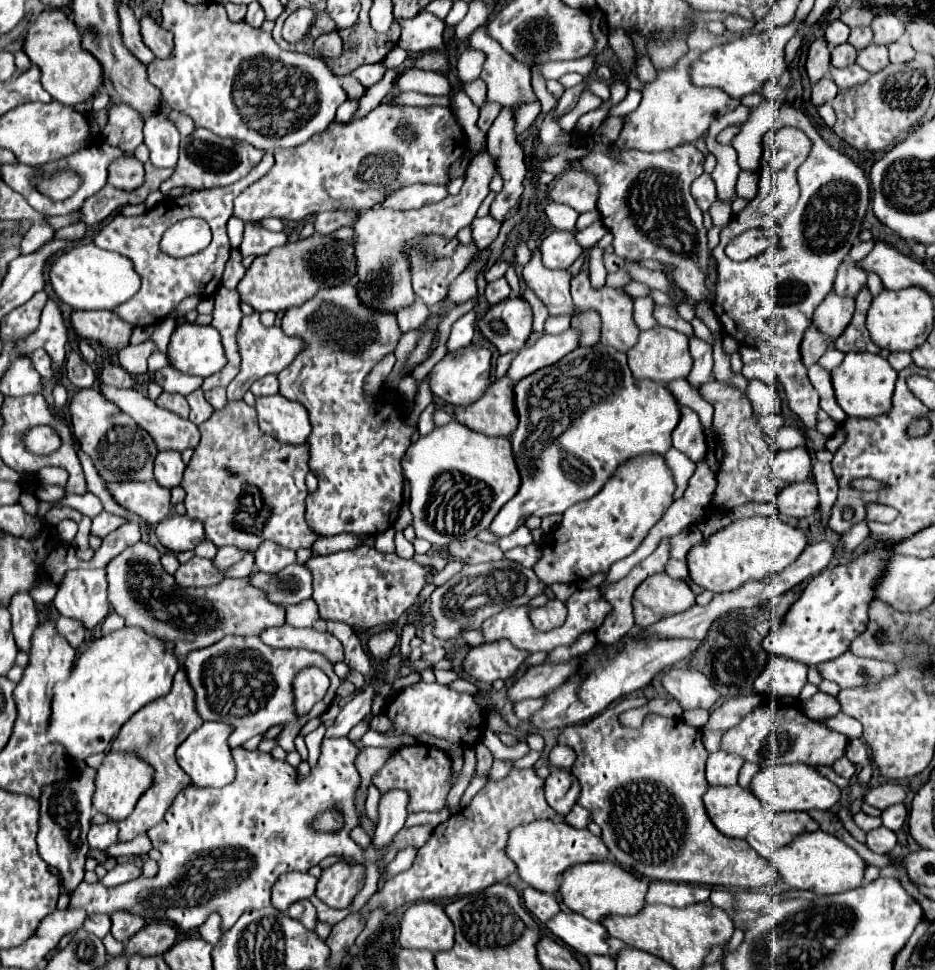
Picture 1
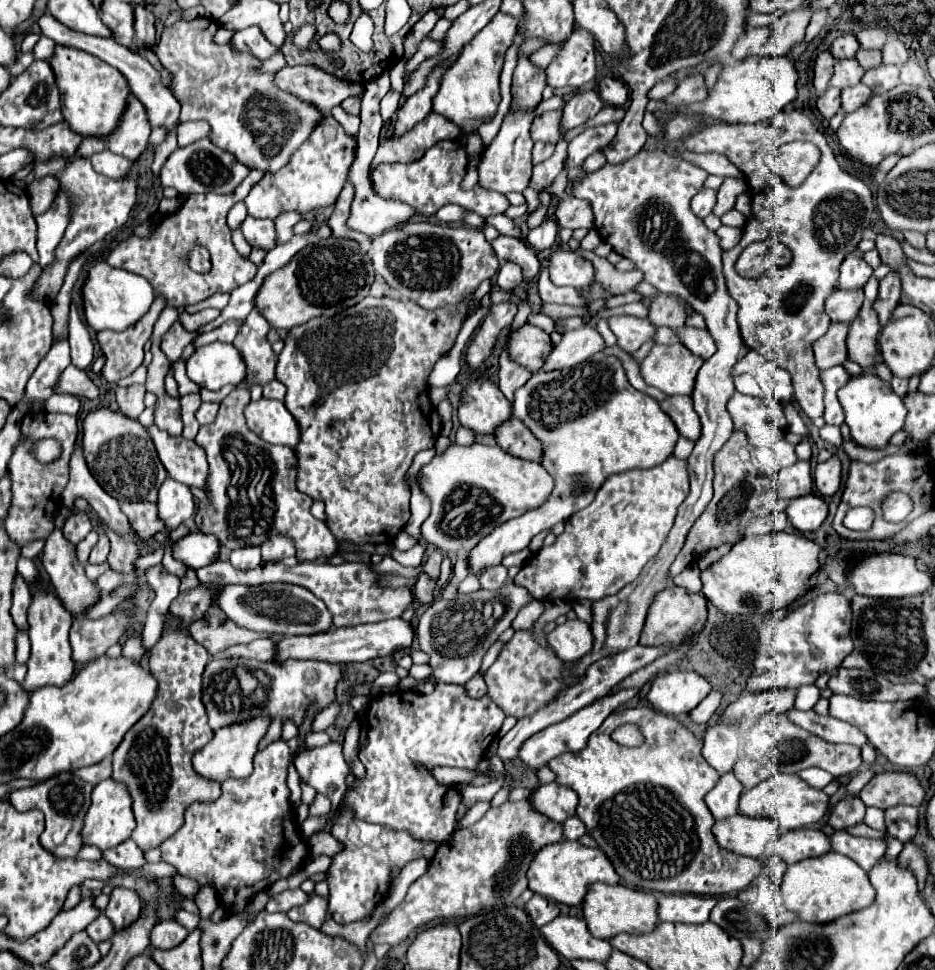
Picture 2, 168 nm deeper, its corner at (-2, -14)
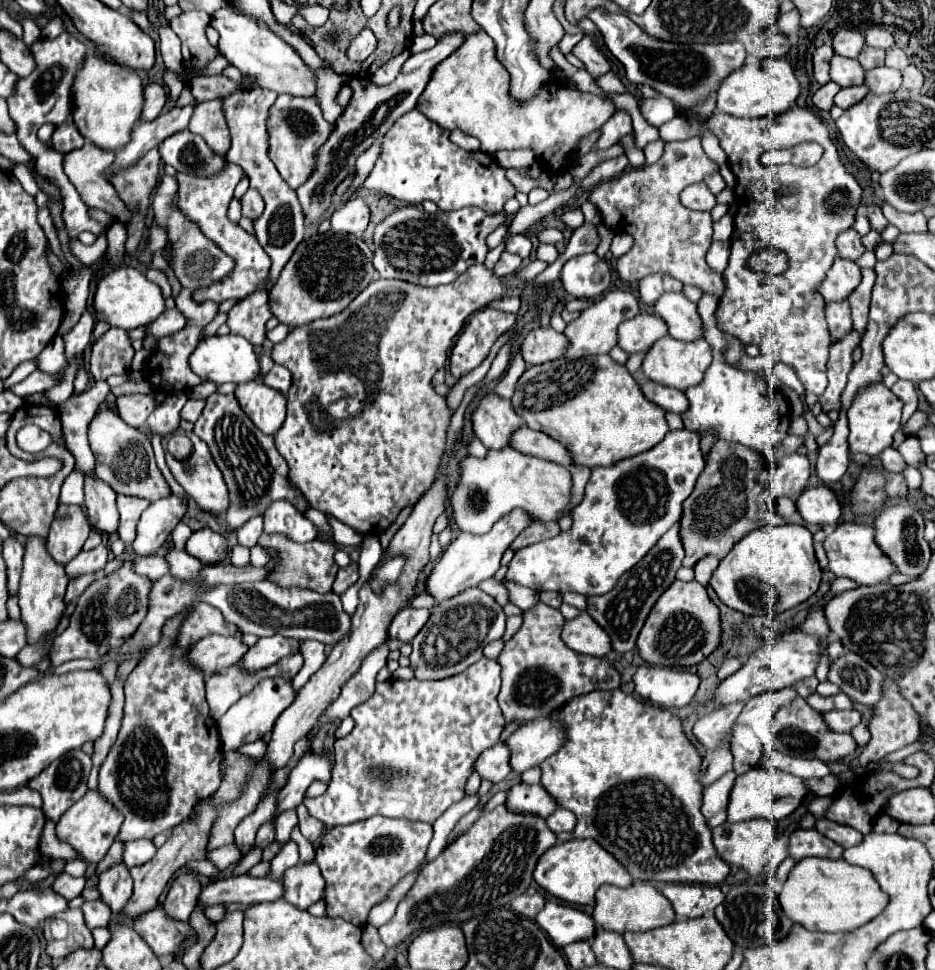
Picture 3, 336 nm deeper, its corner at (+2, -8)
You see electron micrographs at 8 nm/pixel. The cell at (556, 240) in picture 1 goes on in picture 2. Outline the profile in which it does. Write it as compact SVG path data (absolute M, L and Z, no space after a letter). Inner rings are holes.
M556 250L550 258L548 270L550 280L556 286L574 286L578 290L588 290L596 284L592 262L574 254L572 250Z

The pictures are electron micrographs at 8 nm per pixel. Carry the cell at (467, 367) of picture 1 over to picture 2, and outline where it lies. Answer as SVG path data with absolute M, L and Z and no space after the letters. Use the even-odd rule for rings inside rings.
M476 378L462 392L458 418L474 434L494 436L496 428L512 418L512 404L488 378Z

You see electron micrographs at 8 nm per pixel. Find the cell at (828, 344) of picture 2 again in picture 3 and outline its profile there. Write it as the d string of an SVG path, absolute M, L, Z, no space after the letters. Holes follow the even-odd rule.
M832 302L832 304L828 304L826 306L826 320L828 320L828 330L830 330L832 344L840 342L852 330L848 302Z

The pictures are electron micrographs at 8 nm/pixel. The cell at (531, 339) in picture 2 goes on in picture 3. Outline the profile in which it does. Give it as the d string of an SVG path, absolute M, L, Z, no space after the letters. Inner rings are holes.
M552 326L536 328L526 334L522 348L528 366L544 364L562 356L562 350L566 350L566 336L558 334Z

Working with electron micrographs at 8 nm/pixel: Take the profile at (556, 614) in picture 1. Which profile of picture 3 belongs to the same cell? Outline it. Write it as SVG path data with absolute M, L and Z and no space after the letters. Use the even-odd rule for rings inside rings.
M586 612L574 620L566 620L562 628L562 642L578 654L604 656L610 652L608 634Z

